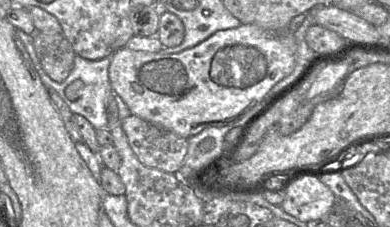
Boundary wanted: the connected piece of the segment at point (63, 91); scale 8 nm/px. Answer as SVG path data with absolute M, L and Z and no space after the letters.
M17 28L16 33L24 44L34 65L34 68L36 69L43 85L47 88L47 90L54 90L68 106L72 114L83 116L89 121L89 123L94 127L95 130L107 128L107 97L113 94L113 90L109 80L109 66L111 62L111 56L92 61L76 55L74 58L74 66L72 71L63 82L58 83L53 81L43 69L34 48L33 36Z

